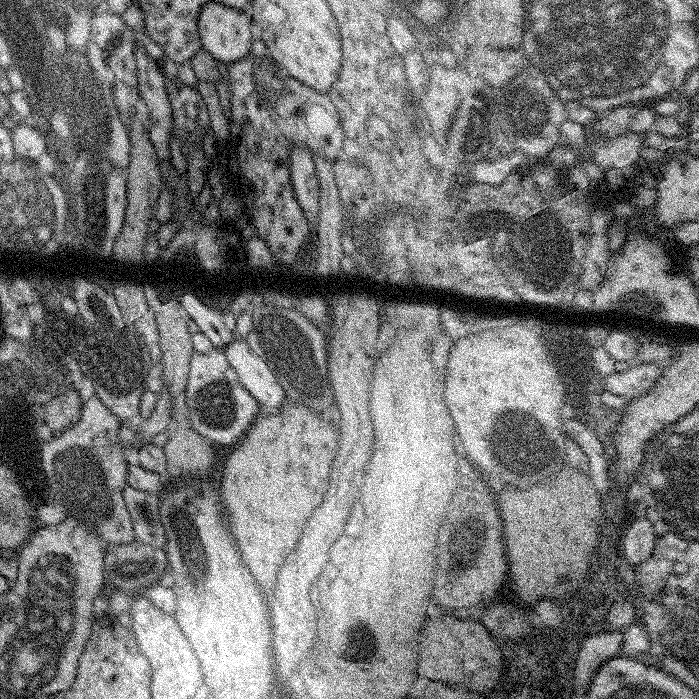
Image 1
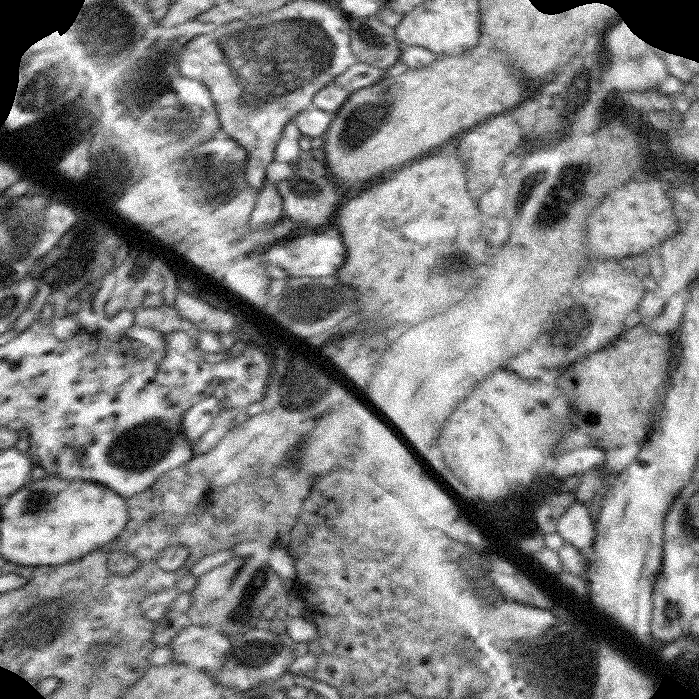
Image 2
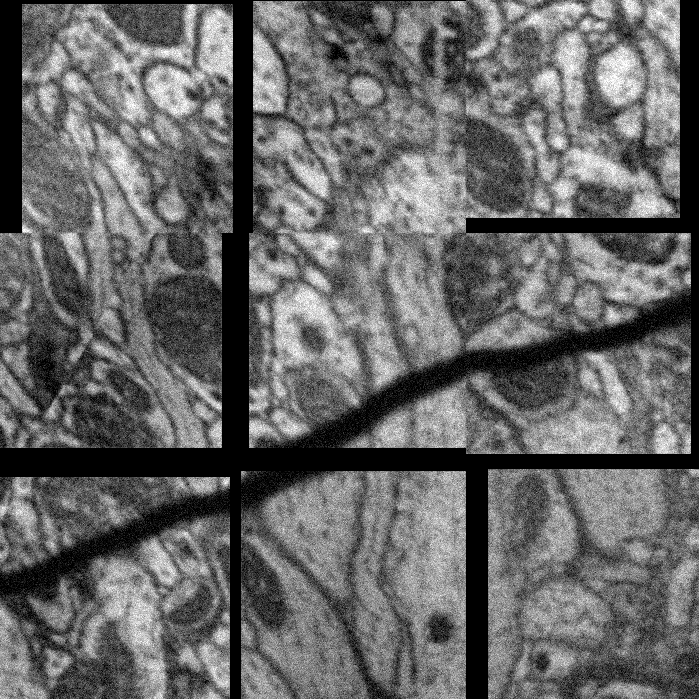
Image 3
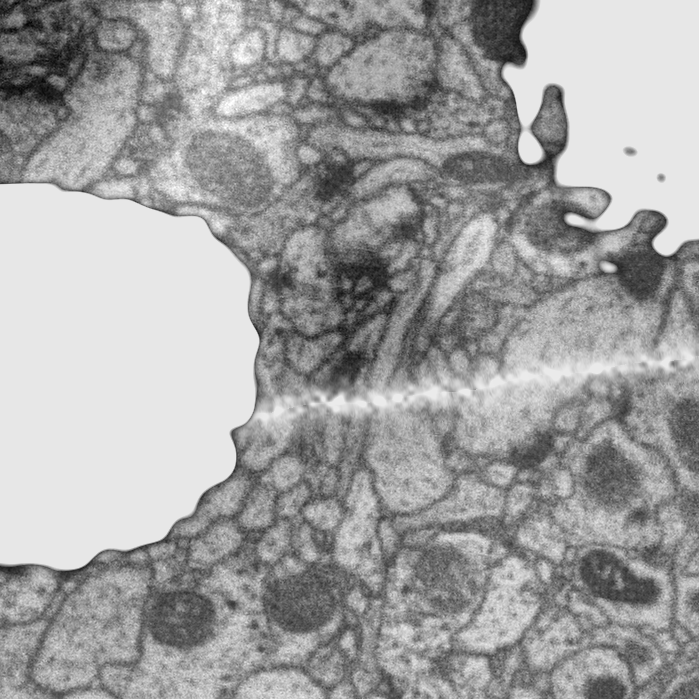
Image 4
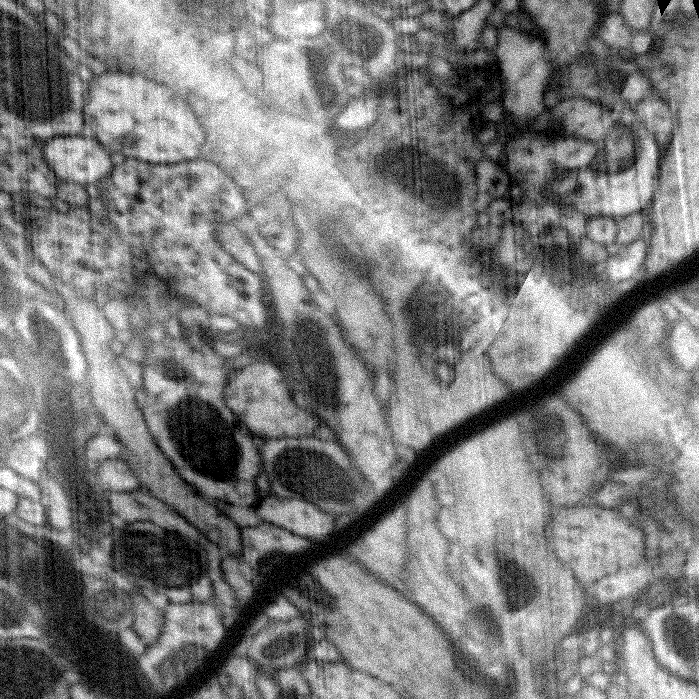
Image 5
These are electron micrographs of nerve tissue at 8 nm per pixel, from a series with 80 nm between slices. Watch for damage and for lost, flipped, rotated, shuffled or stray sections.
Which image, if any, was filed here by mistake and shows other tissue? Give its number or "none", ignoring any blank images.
4

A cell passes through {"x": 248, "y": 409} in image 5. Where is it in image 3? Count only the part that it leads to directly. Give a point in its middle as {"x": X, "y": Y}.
{"x": 305, "y": 329}

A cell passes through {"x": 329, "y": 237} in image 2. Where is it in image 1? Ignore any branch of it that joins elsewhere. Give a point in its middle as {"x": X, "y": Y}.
{"x": 255, "y": 376}

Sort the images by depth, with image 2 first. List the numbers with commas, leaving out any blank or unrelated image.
2, 5, 1, 3

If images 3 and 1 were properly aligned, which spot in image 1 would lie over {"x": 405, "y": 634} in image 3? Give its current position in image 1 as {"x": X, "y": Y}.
{"x": 321, "y": 645}

